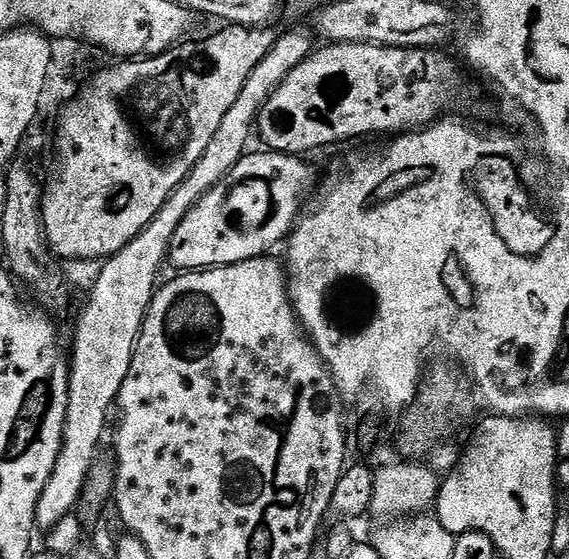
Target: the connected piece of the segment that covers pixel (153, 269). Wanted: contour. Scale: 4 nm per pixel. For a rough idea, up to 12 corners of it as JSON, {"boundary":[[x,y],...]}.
{"boundary":[[287,31],[157,217],[100,266],[69,347],[51,531],[79,507],[177,225],[243,158],[263,102],[311,54]]}

